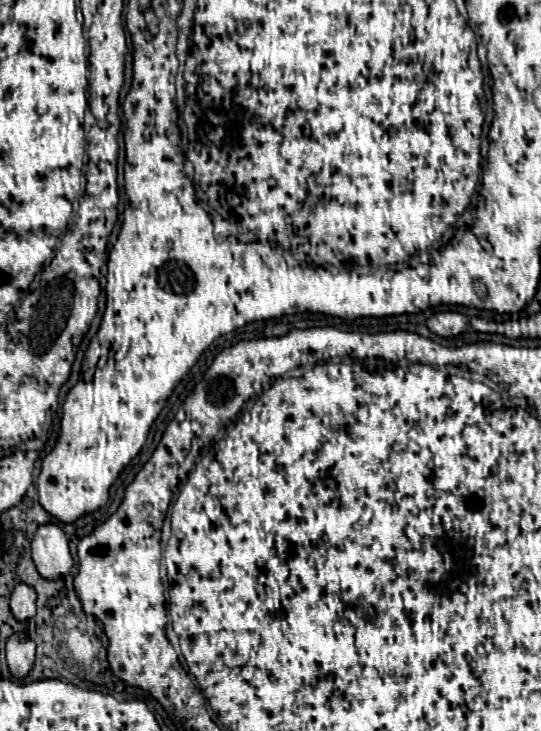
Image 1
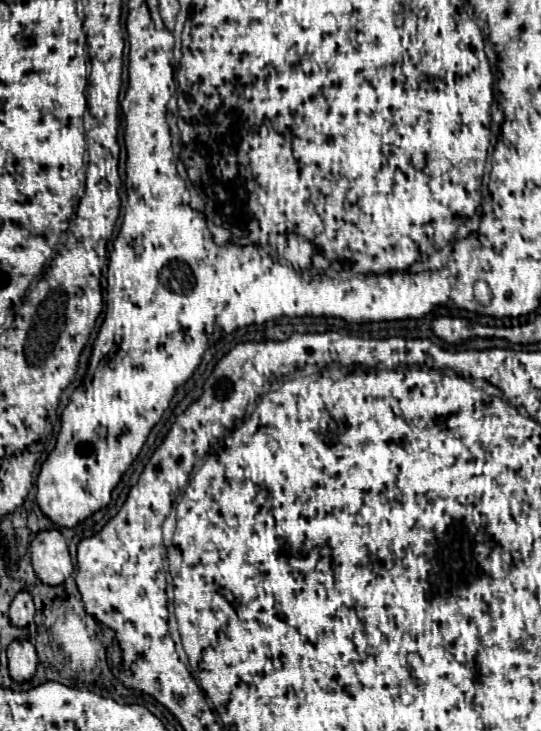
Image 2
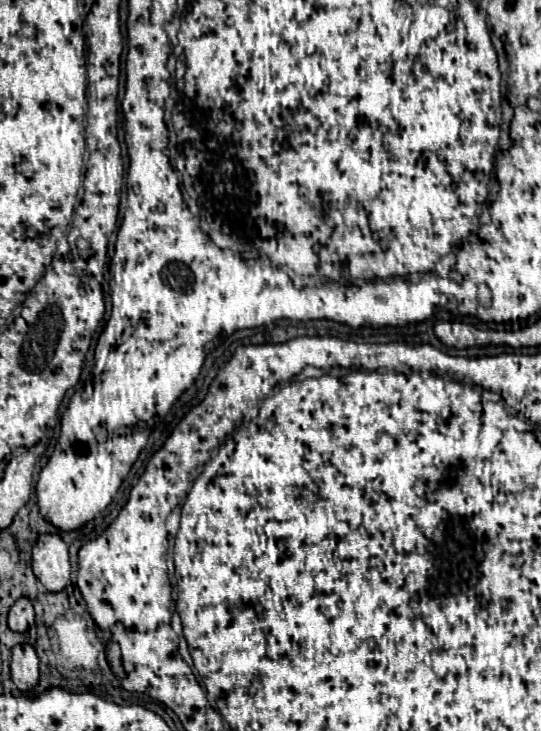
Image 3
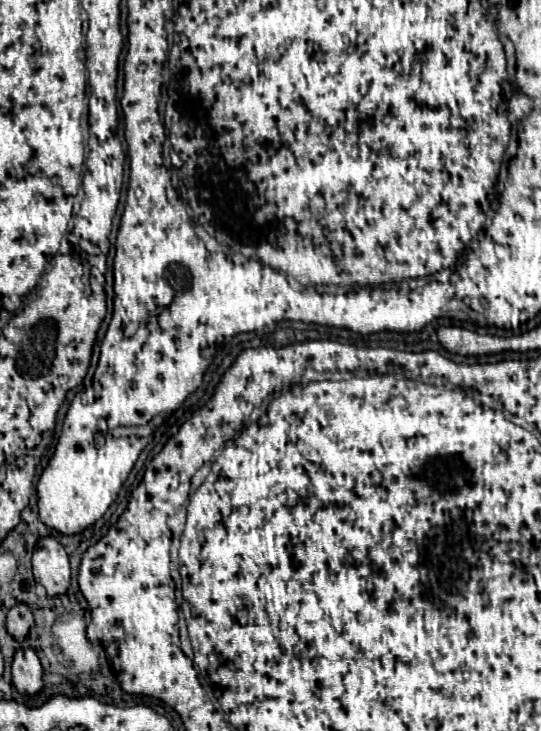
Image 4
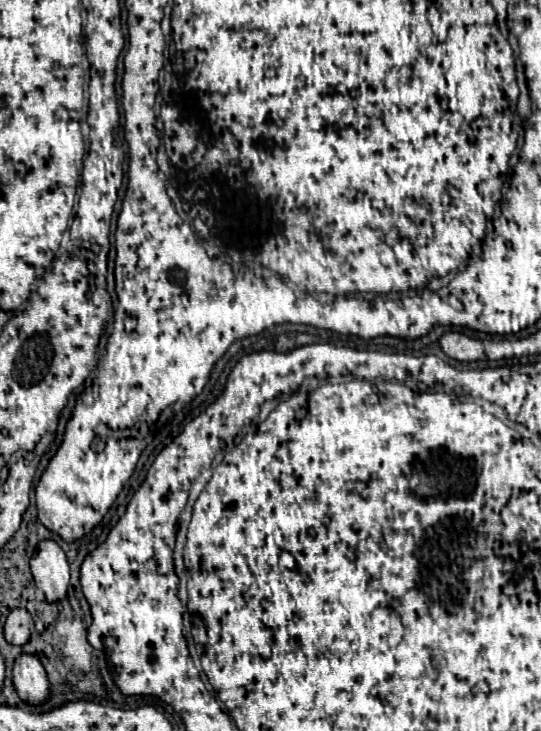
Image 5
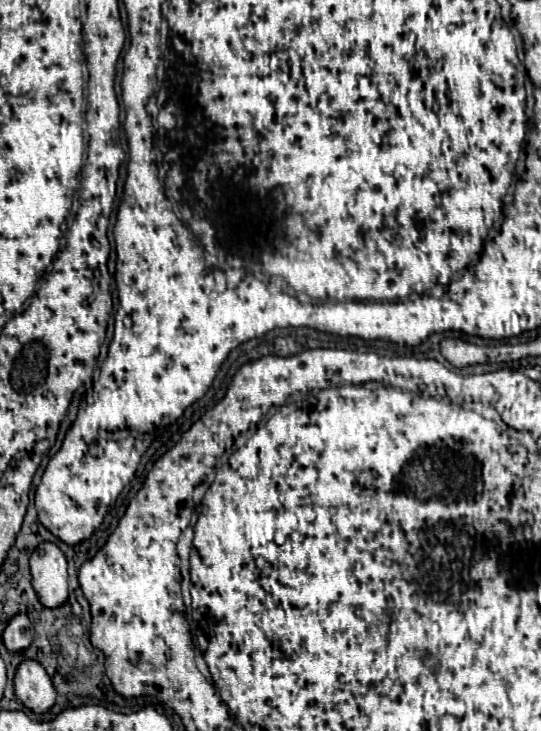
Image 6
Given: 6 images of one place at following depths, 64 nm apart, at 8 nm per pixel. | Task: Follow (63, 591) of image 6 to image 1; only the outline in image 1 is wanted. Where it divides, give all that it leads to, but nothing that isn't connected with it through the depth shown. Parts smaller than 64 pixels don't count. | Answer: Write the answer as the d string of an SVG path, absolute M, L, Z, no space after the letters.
M44 524L32 538L32 560L46 580L58 580L70 574L74 560L68 550L68 538L56 524Z

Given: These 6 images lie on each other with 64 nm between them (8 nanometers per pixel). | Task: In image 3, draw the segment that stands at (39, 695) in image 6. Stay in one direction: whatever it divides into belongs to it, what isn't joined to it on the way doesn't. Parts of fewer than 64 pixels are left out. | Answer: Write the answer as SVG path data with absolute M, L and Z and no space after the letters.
M24 644L24 646L12 648L10 674L12 674L12 682L18 686L18 690L26 692L38 684L38 678L40 678L38 666L40 666L40 662L38 662L38 656L32 646Z

